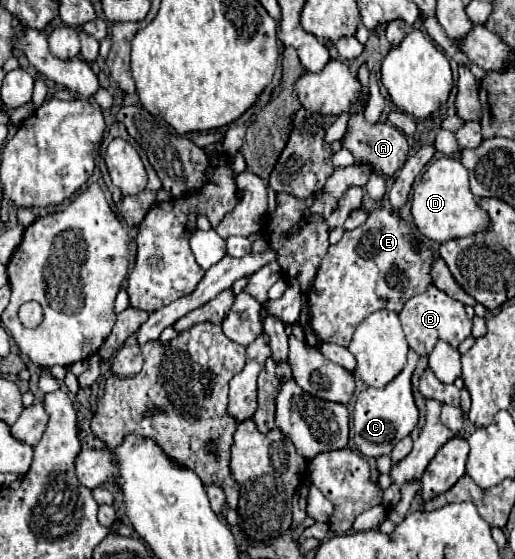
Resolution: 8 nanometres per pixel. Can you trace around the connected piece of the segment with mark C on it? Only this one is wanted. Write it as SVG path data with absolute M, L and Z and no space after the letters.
M408 352L408 364L406 368L382 390L380 388L364 388L358 398L352 412L352 426L354 426L354 444L366 458L378 458L384 454L390 454L392 448L408 436L418 426L418 408L414 404L412 396L412 372L418 364L416 352Z

